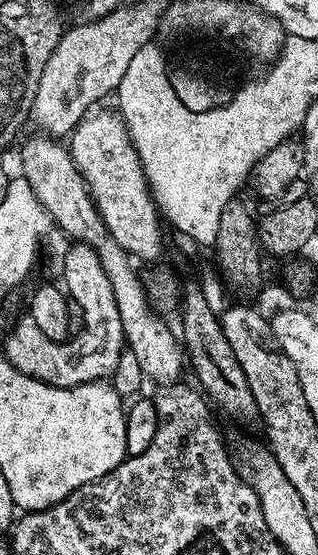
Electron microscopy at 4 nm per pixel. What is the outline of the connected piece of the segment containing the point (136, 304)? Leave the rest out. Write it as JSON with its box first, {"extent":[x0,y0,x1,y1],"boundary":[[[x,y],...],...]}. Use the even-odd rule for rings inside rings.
{"extent":[21,137,187,385],"boundary":[[[53,137],[33,139],[25,147],[21,155],[23,176],[30,183],[35,197],[53,219],[58,228],[61,227],[70,235],[70,240],[86,243],[94,247],[101,256],[101,264],[111,281],[119,315],[123,321],[125,341],[146,380],[154,379],[157,385],[173,385],[178,382],[181,370],[186,370],[187,359],[183,354],[182,344],[178,336],[168,327],[166,320],[153,311],[148,293],[141,284],[138,268],[133,268],[134,260],[109,235],[107,225],[93,204],[93,197],[85,185],[85,179],[73,164],[73,156],[64,142]],[[174,335],[174,336],[173,336]]]}

